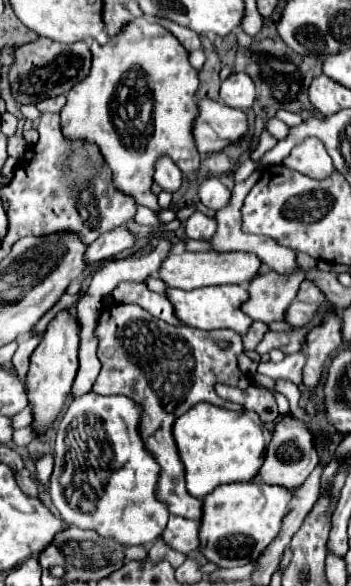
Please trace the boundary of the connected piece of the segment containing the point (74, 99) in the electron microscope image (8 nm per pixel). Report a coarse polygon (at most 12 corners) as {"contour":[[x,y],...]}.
{"contour":[[140,17],[68,91],[62,133],[96,143],[160,213],[154,161],[198,171],[198,71]]}

